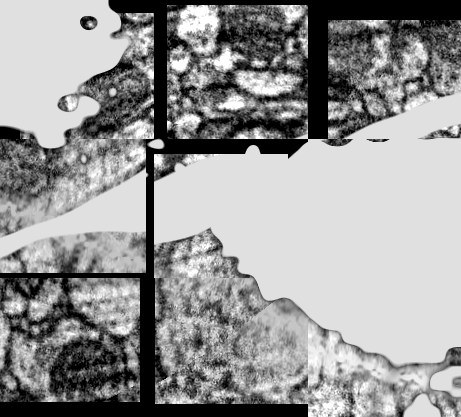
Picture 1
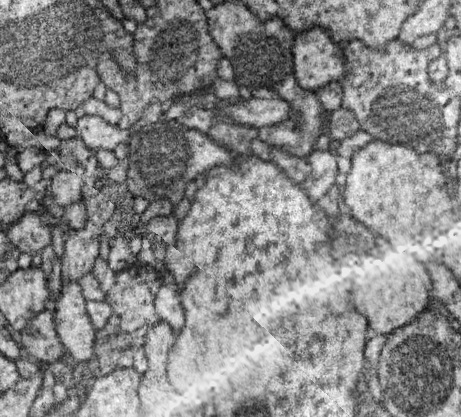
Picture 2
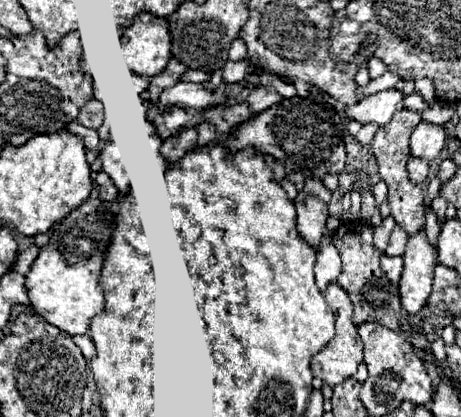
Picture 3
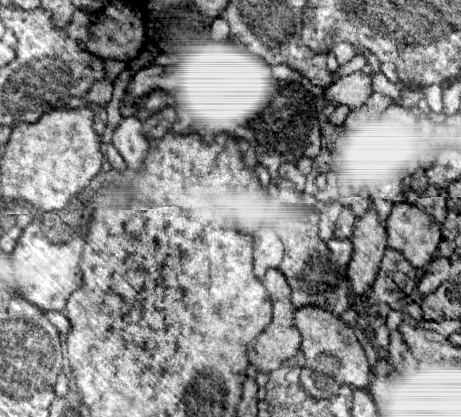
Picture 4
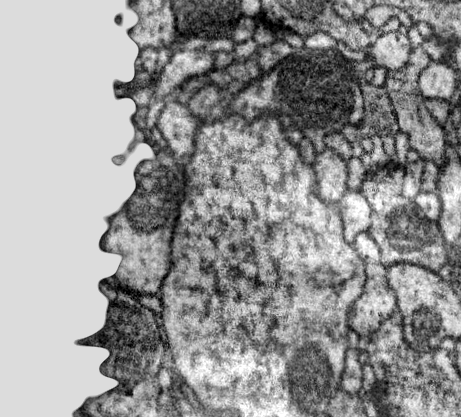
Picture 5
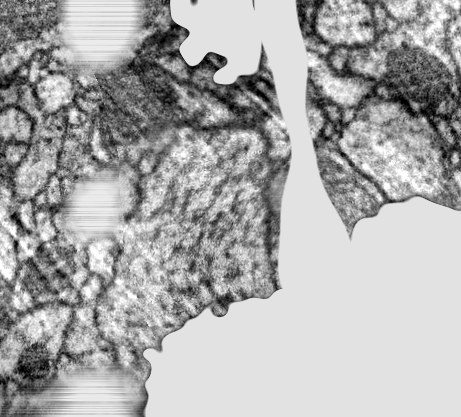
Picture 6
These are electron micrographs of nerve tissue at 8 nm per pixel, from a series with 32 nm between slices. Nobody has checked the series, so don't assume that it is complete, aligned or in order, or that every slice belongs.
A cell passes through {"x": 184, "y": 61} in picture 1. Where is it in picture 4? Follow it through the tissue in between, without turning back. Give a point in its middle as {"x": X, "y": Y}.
{"x": 112, "y": 68}

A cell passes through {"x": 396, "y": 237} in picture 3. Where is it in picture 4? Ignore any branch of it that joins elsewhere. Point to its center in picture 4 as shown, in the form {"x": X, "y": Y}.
{"x": 345, "y": 225}

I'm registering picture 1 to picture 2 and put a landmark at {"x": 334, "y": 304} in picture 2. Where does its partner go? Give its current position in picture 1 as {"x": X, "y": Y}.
{"x": 184, "y": 310}

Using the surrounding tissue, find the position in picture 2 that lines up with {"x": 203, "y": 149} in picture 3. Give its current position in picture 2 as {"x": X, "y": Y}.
{"x": 264, "y": 167}

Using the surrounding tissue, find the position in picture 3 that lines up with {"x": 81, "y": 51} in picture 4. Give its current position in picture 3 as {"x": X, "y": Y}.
{"x": 72, "y": 74}

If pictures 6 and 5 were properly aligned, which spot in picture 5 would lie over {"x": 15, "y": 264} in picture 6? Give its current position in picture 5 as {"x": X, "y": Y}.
{"x": 443, "y": 221}

